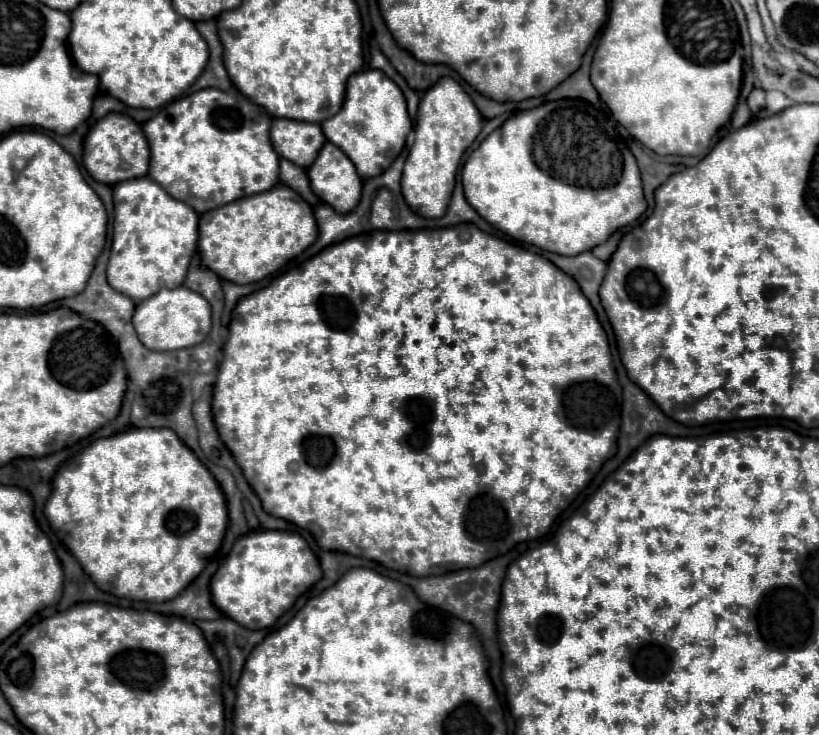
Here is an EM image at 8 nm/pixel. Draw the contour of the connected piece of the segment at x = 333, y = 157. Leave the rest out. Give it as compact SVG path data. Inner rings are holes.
M326 142L318 160L308 168L308 176L314 194L336 212L352 212L360 202L362 178L352 160L332 142Z

